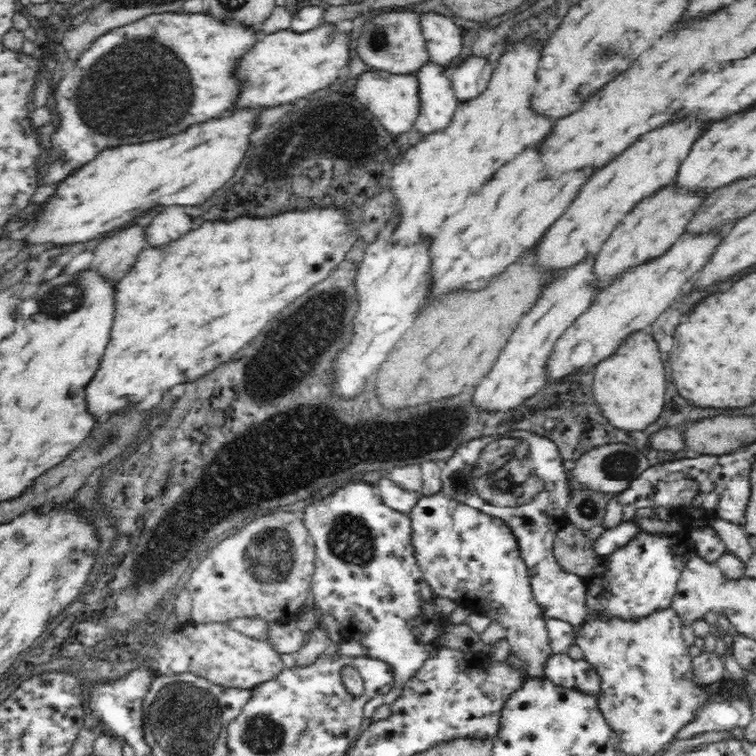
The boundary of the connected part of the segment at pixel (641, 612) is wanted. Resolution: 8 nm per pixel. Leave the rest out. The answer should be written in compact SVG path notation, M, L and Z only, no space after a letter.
M642 533L642 536L632 540L628 546L601 558L598 567L594 568L590 577L587 578L588 590L584 596L586 619L636 621L654 612L671 608L680 574L686 561L695 555L697 555L695 547L686 543L684 537L667 538L666 536Z

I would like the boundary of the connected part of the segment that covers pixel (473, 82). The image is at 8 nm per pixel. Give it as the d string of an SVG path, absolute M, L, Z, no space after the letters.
M468 58L452 74L452 85L458 103L478 98L490 82L494 68L484 58Z

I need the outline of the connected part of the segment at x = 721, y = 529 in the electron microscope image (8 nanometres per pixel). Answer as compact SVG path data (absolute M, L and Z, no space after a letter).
M724 519L712 520L712 528L723 541L727 553L734 554L746 563L755 551L752 549L743 525L728 522Z

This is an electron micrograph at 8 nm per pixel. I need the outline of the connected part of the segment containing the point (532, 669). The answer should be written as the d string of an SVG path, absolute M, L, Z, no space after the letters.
M441 492L434 496L422 497L410 515L416 559L424 569L424 579L428 581L428 585L432 586L440 597L451 598L460 605L468 604L472 612L485 615L490 620L501 621L502 627L506 629L505 639L509 642L510 655L524 664L524 669L531 679L548 680L546 667L553 650L545 618L532 594L528 568L521 560L516 540L504 525L504 521L446 498Z

